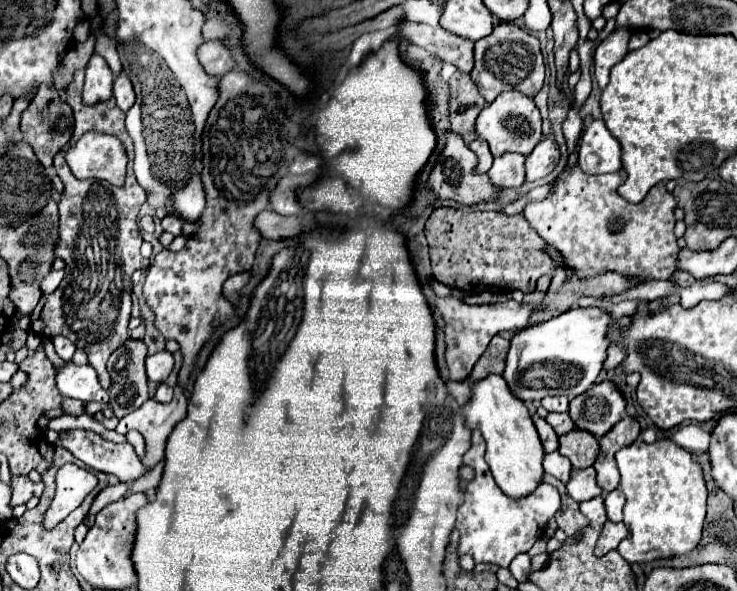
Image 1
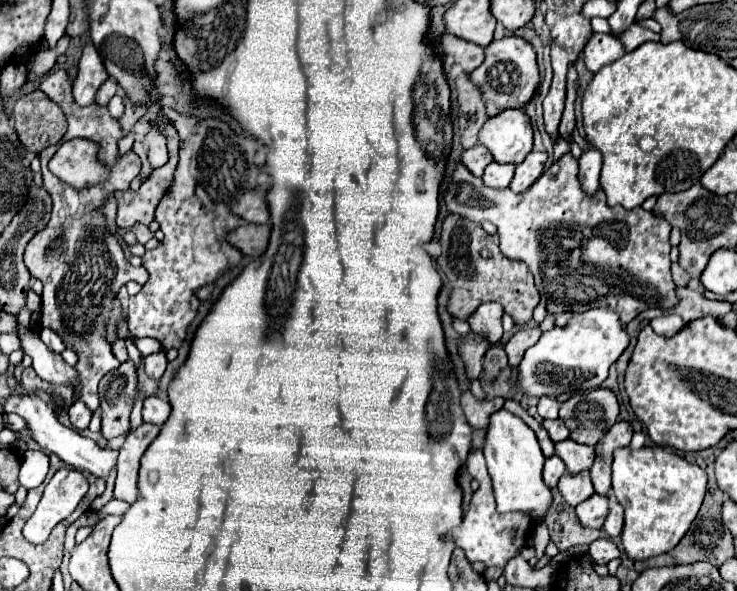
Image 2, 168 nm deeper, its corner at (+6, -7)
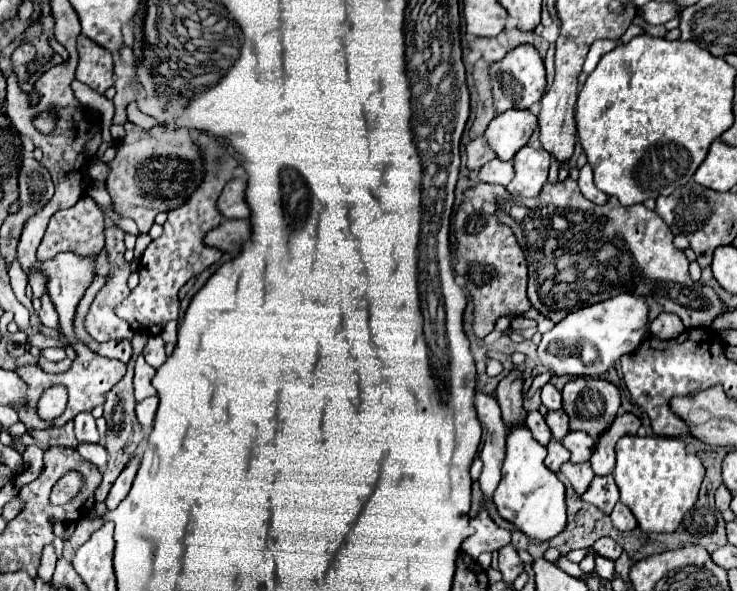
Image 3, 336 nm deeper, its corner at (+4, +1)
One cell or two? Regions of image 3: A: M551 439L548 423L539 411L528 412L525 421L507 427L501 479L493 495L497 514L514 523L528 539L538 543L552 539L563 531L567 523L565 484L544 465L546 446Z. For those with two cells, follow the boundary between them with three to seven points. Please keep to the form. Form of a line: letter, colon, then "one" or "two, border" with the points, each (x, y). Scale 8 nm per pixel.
A: two, border (525, 421), (531, 435), (545, 447)

